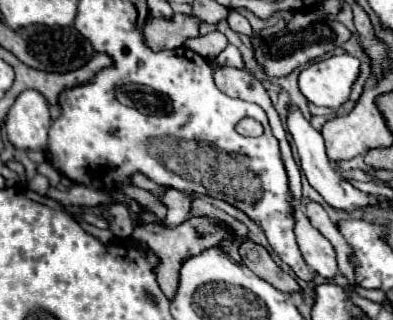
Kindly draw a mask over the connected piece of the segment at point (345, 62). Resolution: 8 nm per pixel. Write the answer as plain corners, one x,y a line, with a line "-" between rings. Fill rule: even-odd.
331,56
319,64
305,68
299,74
299,88
309,102
317,106
339,108
349,100
359,70
361,60
357,56

